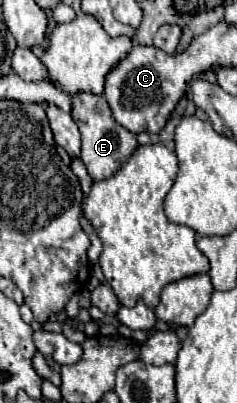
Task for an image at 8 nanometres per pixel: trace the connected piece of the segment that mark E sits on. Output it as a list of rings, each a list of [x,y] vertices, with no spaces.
[[[76,94],[72,96],[72,118],[80,128],[82,134],[82,162],[90,174],[90,178],[94,182],[106,180],[110,176],[114,176],[122,164],[130,158],[130,154],[136,150],[138,142],[136,142],[136,134],[128,132],[126,128],[122,128],[110,112],[108,102],[104,100],[104,96],[96,96],[96,94]]]

